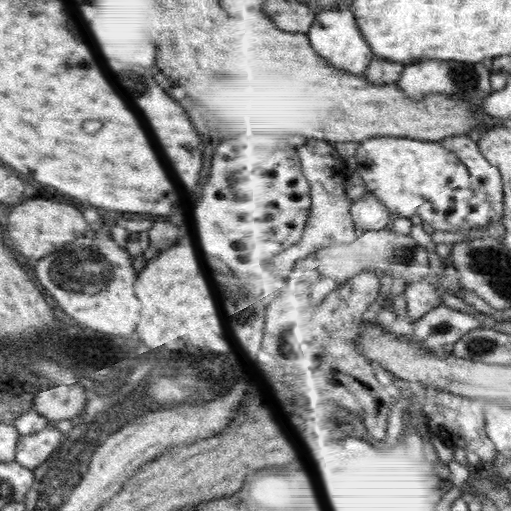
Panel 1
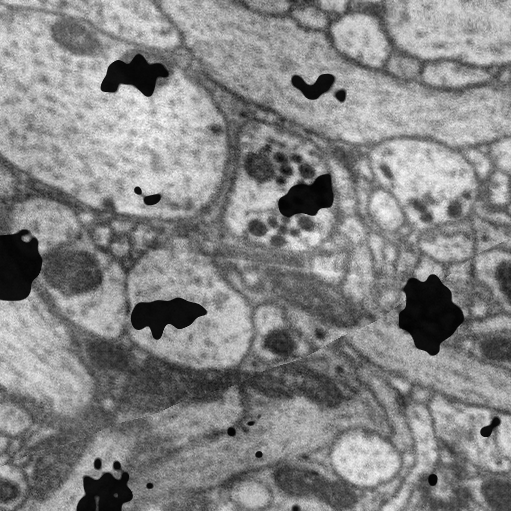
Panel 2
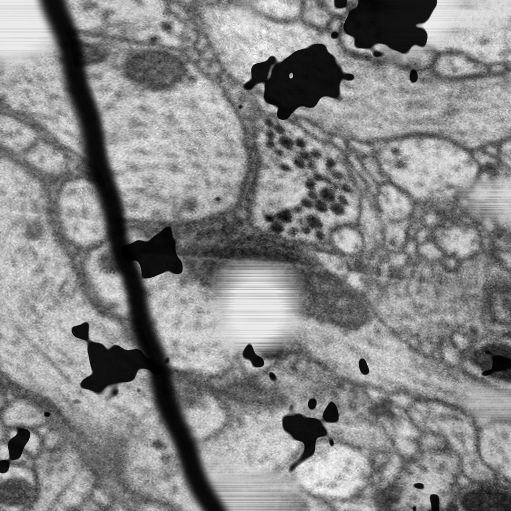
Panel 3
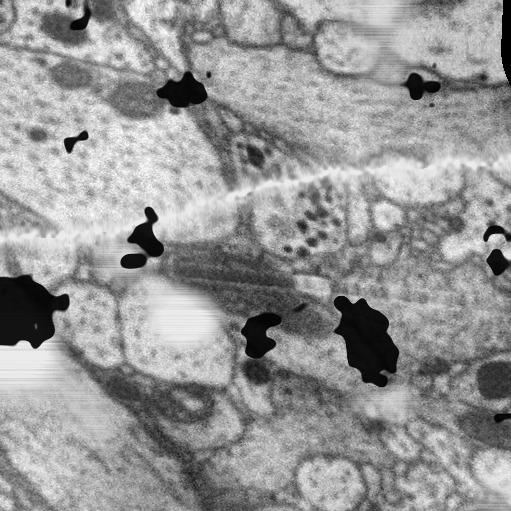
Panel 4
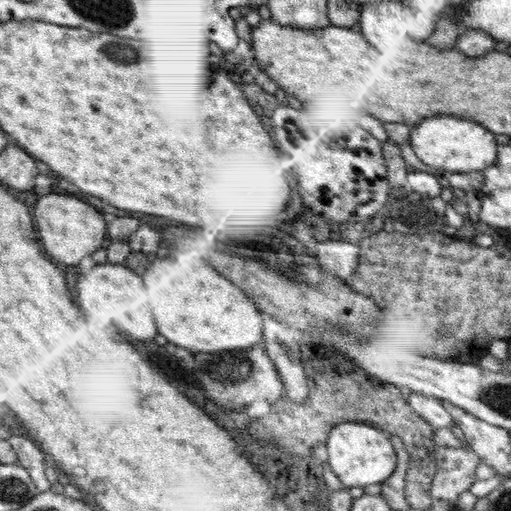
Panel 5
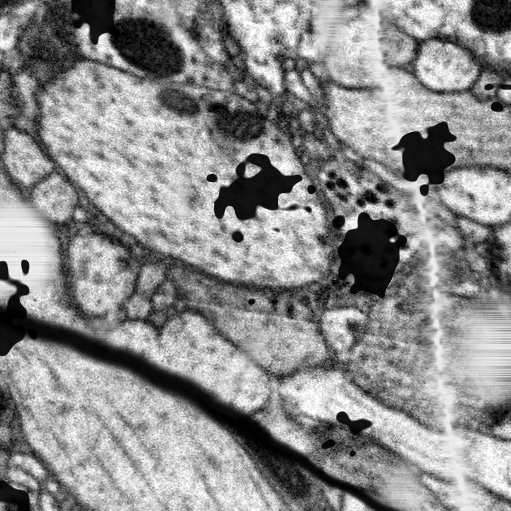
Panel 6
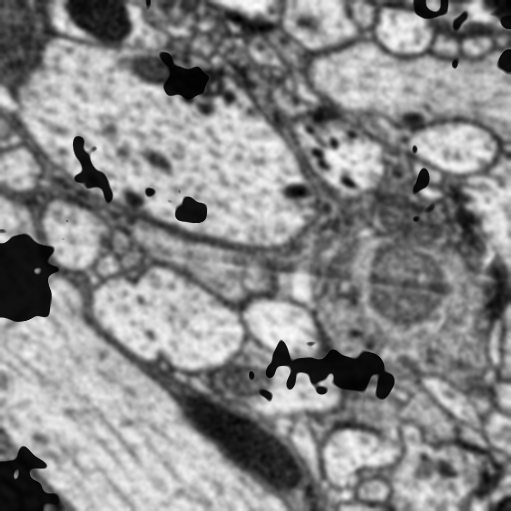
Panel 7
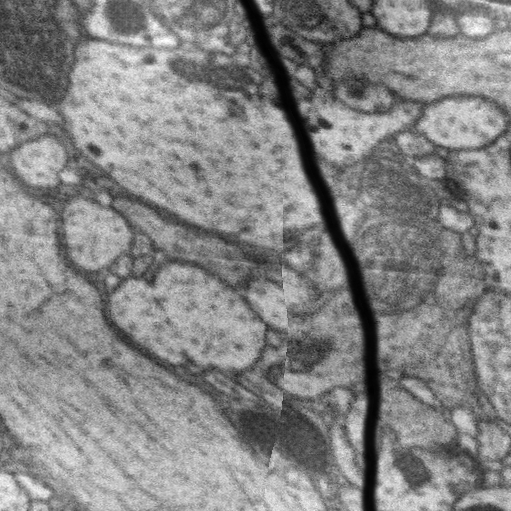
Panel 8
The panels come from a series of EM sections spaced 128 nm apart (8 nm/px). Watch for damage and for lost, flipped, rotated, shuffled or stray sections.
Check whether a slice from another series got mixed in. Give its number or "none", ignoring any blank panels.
none

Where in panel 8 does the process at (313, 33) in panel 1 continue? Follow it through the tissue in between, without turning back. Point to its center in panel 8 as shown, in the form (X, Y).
(400, 9)

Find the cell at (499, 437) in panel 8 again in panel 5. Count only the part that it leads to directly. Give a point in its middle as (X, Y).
(494, 445)

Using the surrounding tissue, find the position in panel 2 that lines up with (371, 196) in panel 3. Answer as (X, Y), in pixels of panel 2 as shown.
(368, 198)

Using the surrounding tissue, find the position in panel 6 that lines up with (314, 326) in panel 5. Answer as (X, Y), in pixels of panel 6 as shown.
(325, 393)

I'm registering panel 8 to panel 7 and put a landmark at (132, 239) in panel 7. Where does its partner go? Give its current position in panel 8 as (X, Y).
(150, 236)

